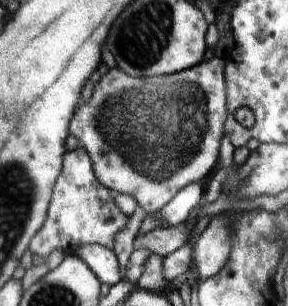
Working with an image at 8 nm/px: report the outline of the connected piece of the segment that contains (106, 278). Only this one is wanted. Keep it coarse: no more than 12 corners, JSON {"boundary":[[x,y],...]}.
{"boundary":[[83,245],[73,255],[105,287],[119,283],[111,249]]}

